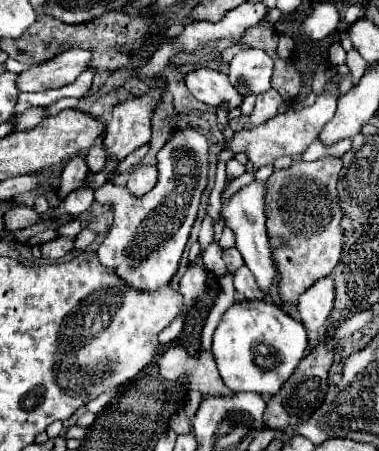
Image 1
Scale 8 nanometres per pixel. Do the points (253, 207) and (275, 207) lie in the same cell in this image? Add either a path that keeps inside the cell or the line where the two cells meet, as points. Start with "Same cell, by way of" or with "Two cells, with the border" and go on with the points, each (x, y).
Two cells, with the border (266, 182), (266, 230), (268, 233), (272, 253), (272, 260), (274, 260), (274, 266), (278, 271), (278, 277), (276, 281)

